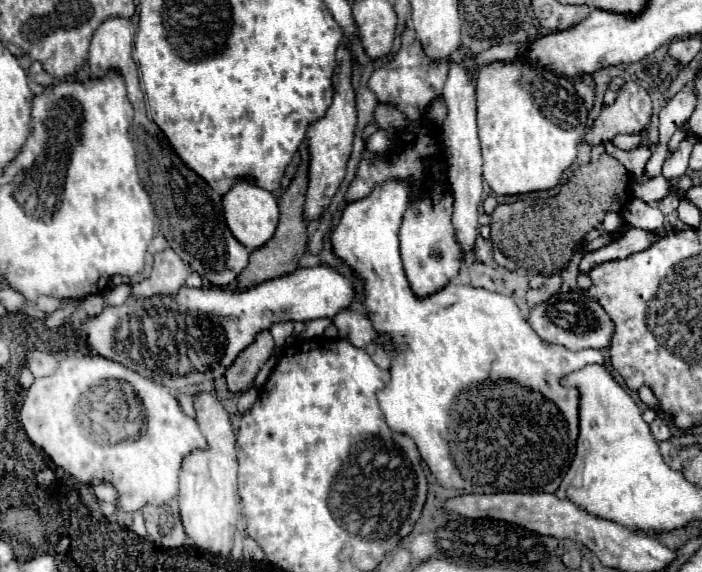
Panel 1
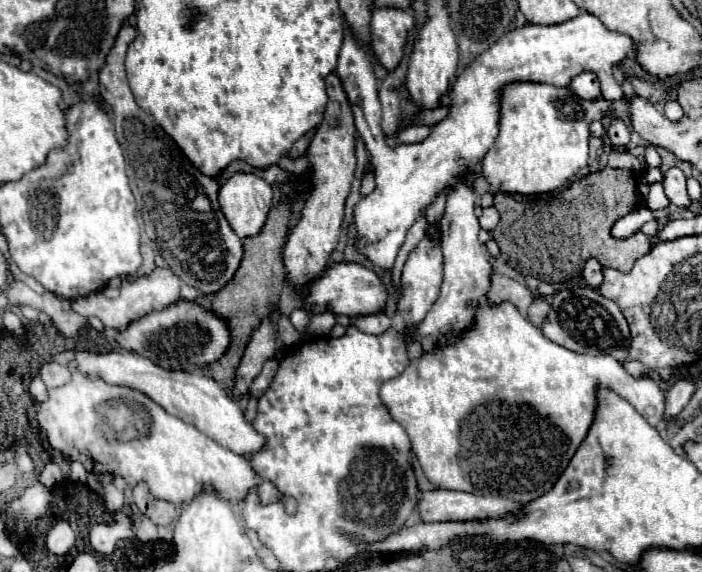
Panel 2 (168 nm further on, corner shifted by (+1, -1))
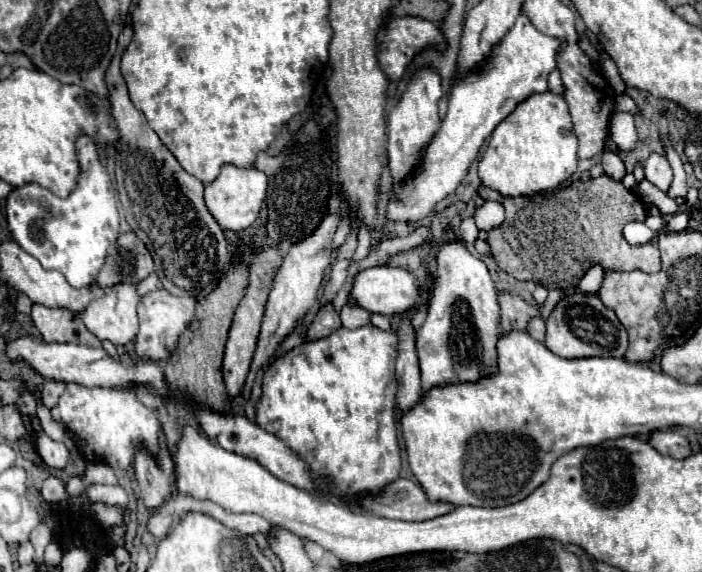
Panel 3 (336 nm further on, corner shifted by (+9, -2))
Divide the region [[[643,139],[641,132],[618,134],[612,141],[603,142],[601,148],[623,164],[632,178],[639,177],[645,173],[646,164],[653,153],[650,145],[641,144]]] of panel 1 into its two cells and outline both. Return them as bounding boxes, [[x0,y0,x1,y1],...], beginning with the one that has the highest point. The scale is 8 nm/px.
[[612,132,643,151],[602,141,653,177]]

